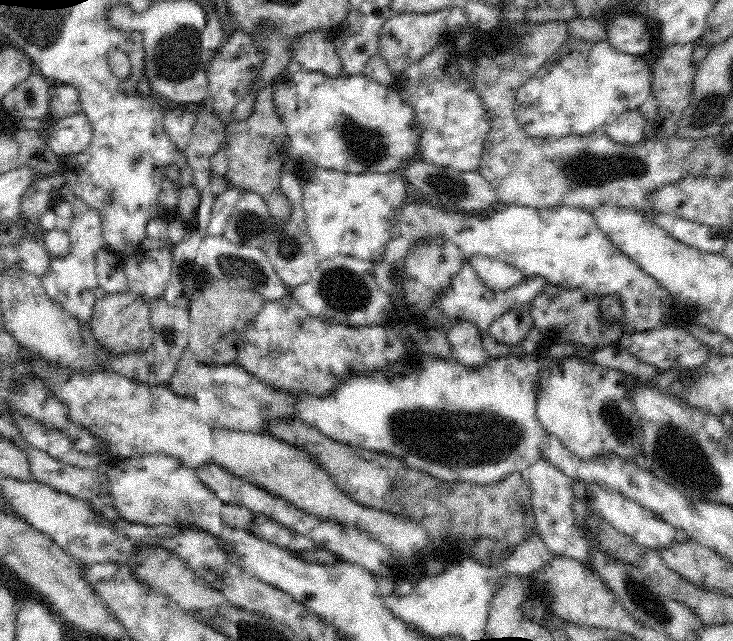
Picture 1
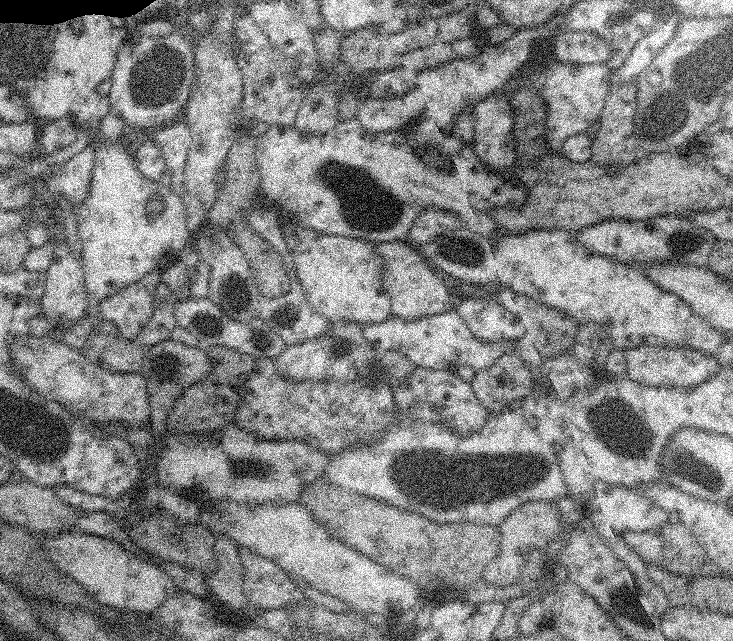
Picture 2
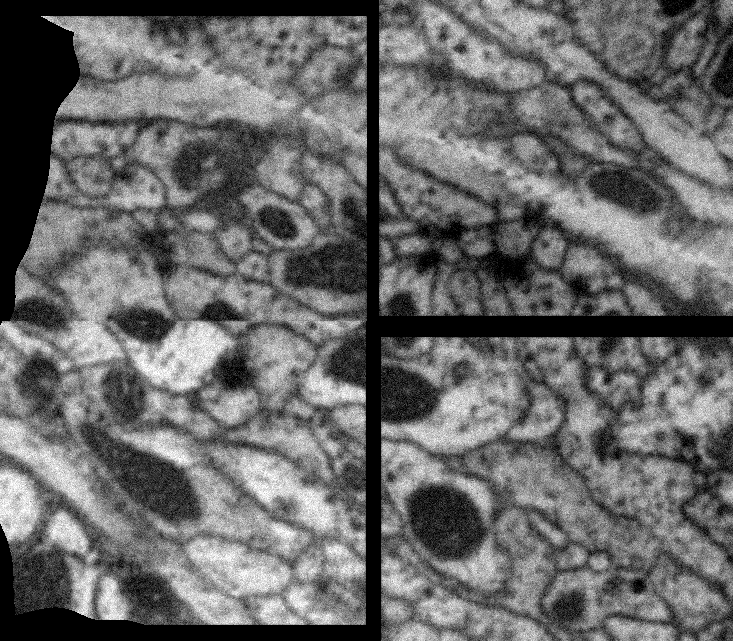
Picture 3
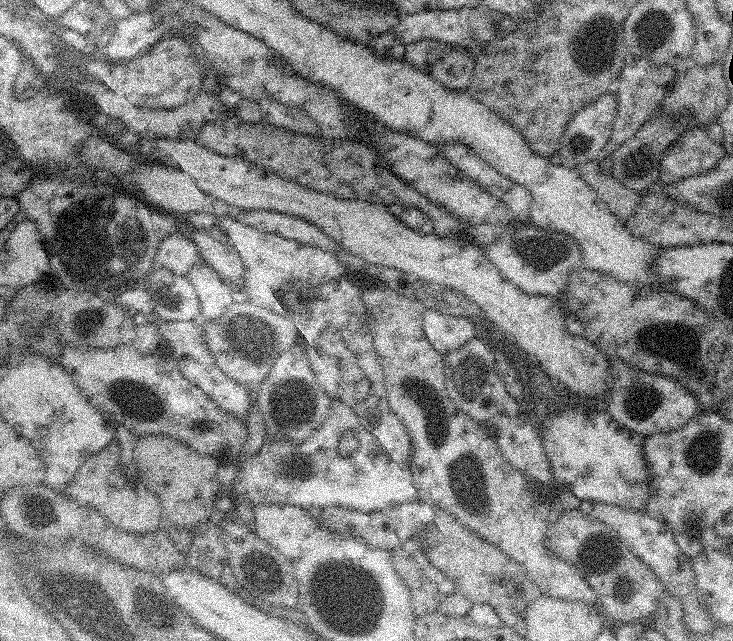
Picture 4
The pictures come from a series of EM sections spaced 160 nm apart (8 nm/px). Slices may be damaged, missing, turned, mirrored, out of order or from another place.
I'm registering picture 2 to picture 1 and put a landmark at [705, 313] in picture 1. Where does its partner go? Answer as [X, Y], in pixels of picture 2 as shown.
[704, 321]

